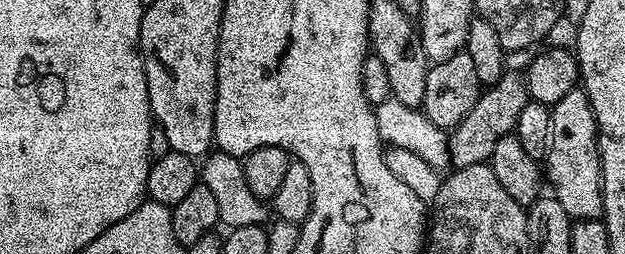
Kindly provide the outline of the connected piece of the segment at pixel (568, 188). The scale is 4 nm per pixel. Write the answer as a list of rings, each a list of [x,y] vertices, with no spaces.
[[[580,86],[571,89],[571,93],[567,93],[567,97],[562,97],[560,101],[555,101],[555,105],[549,108],[549,116],[551,117],[551,129],[549,130],[549,150],[546,151],[543,160],[543,175],[546,180],[553,182],[551,194],[554,199],[559,201],[559,205],[563,205],[563,209],[567,209],[570,220],[579,219],[601,219],[603,215],[603,193],[601,192],[601,158],[599,157],[599,149],[597,148],[597,118],[591,109],[591,101],[587,97],[587,93]]]

